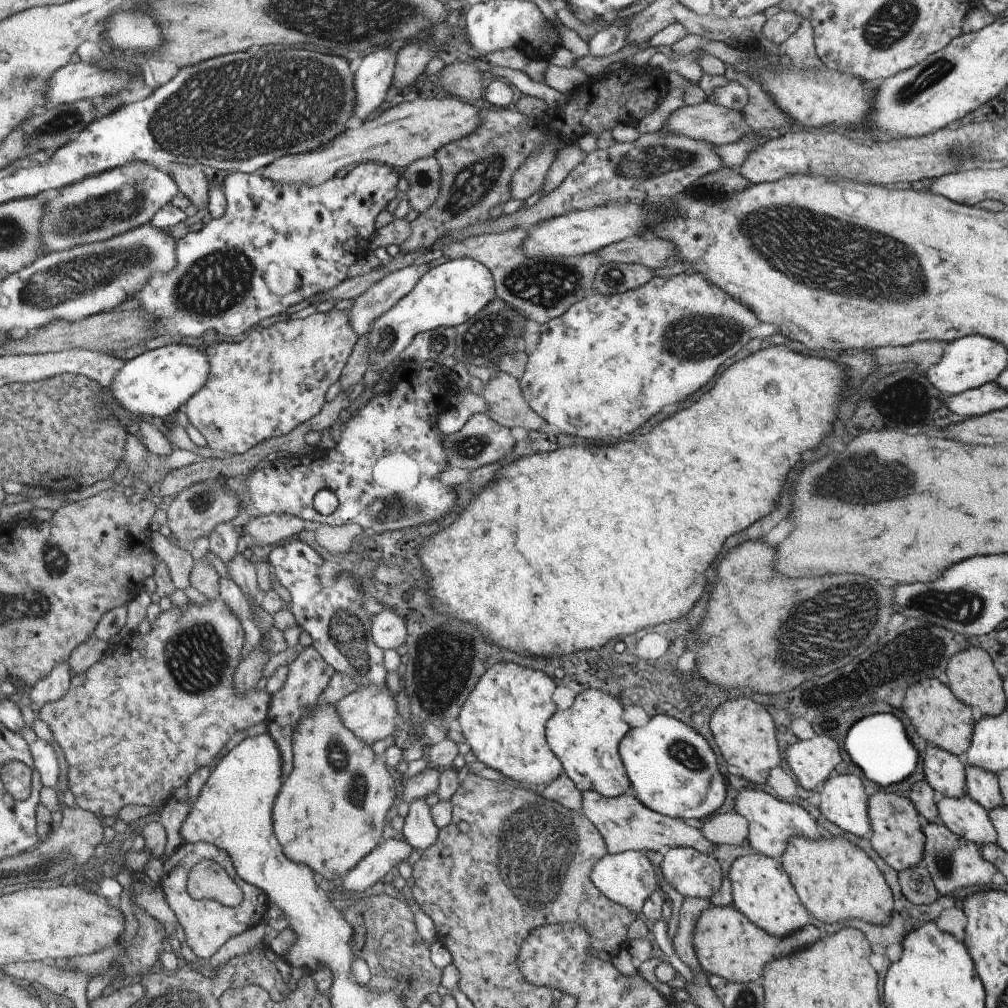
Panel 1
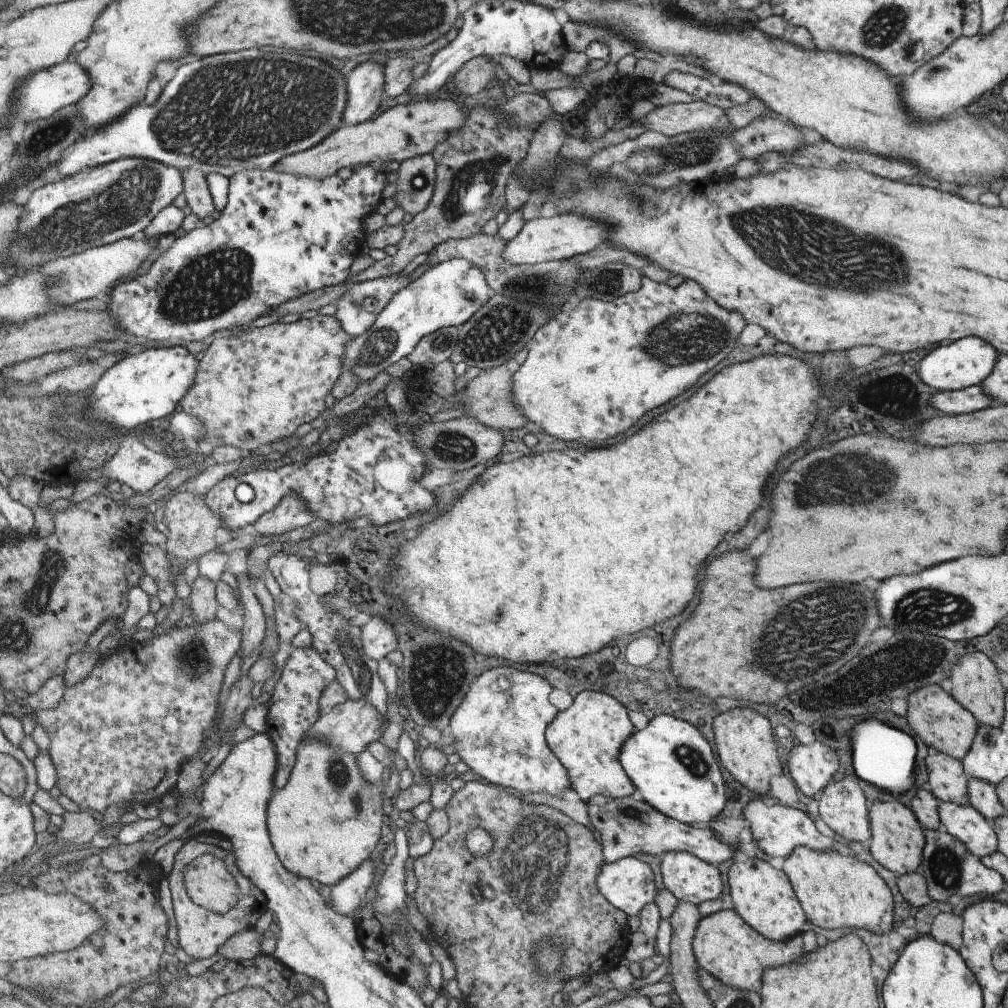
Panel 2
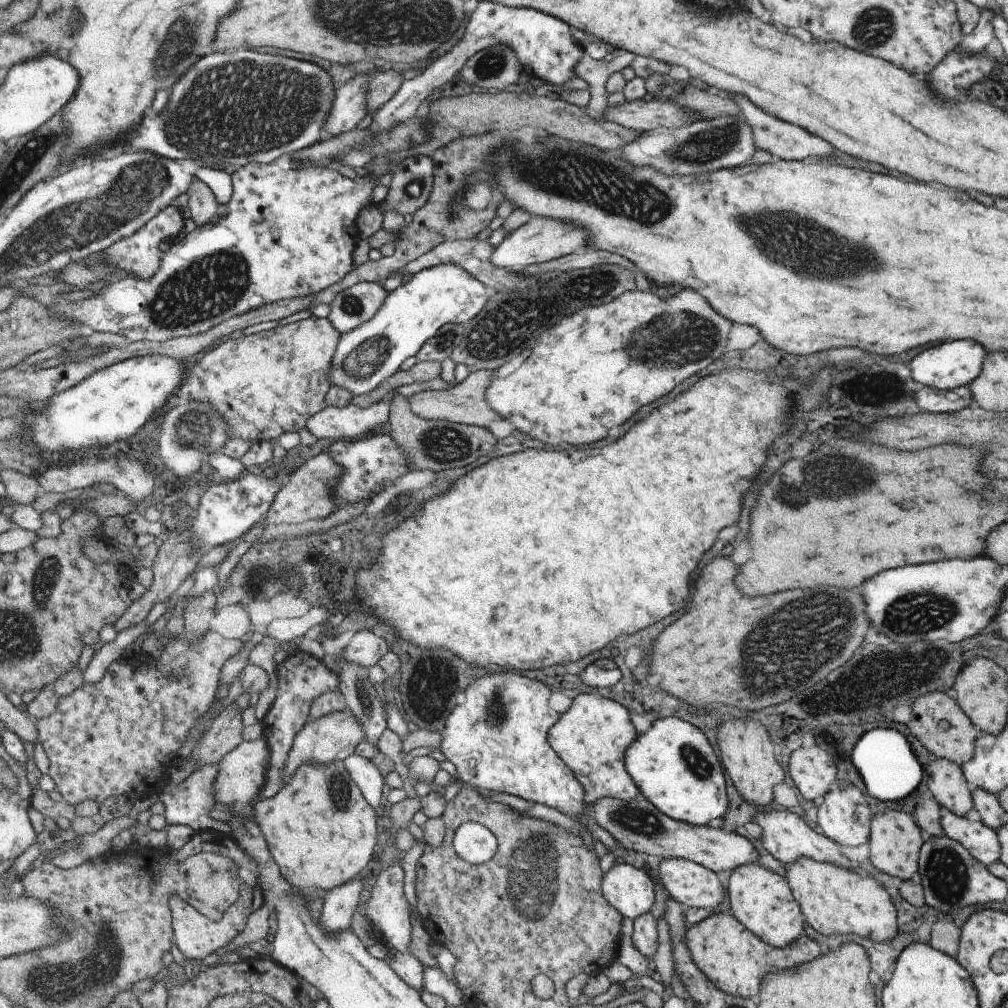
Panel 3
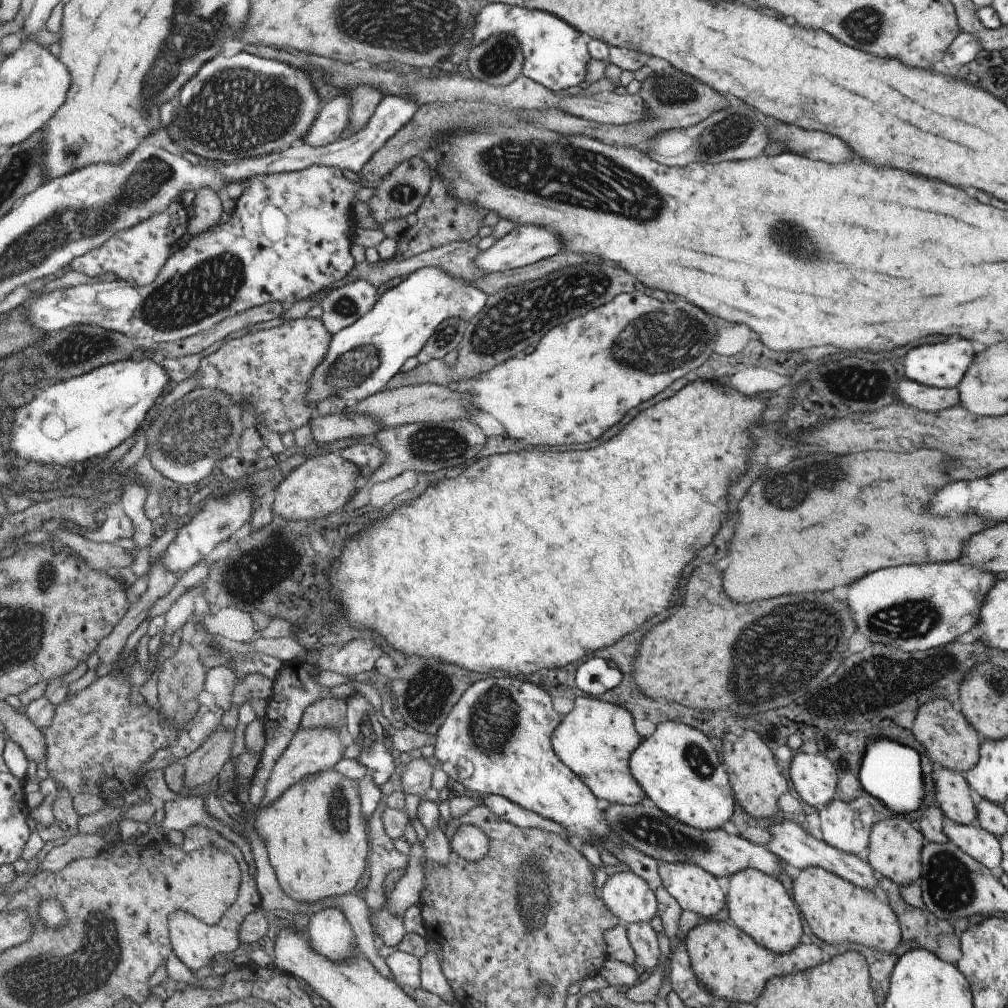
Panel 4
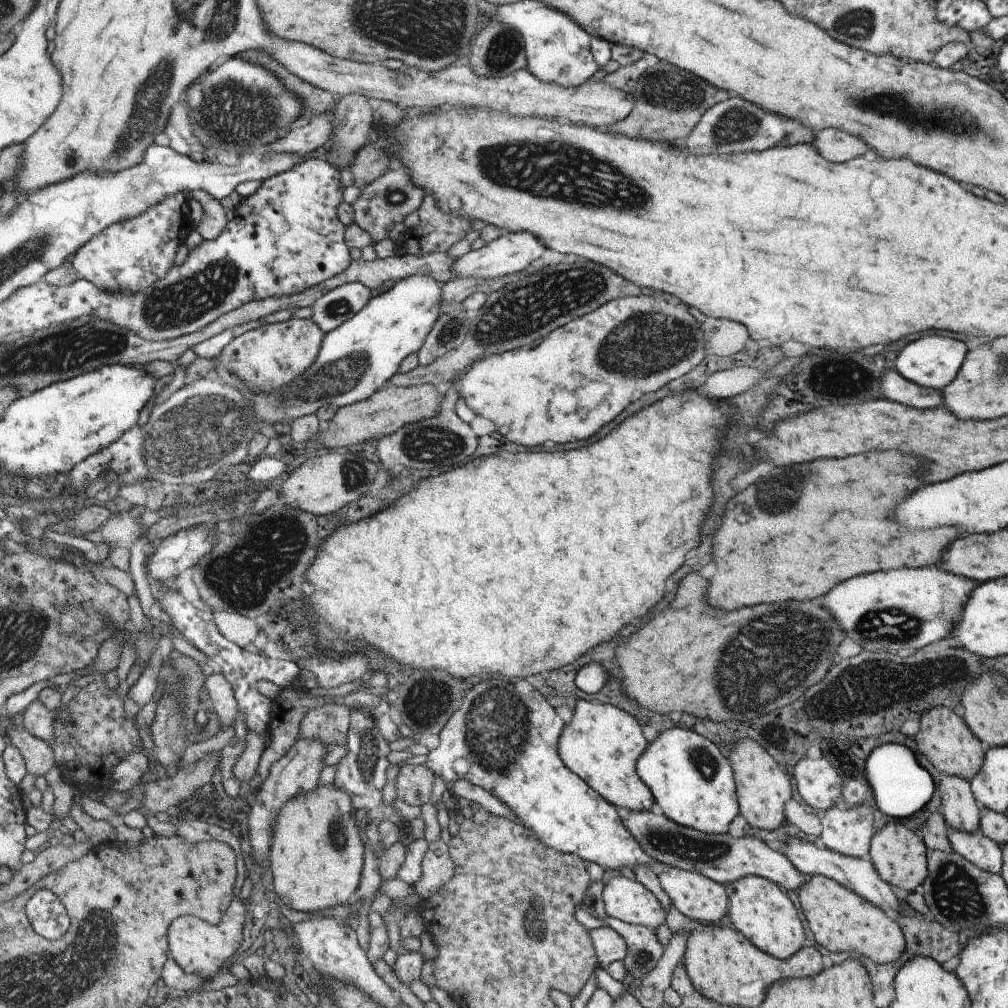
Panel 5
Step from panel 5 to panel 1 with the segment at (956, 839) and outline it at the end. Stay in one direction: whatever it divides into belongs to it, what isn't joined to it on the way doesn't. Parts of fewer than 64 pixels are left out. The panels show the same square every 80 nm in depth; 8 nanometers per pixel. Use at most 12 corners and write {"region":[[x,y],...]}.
{"region":[[966,792],[939,796],[941,823],[977,848],[995,843],[988,812]]}

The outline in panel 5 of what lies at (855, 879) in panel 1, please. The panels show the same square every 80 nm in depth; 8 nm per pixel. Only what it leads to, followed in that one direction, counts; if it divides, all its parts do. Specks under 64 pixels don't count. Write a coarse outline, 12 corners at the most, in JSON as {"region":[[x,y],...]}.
{"region":[[803,876],[797,902],[819,946],[900,956],[893,915],[833,879]]}

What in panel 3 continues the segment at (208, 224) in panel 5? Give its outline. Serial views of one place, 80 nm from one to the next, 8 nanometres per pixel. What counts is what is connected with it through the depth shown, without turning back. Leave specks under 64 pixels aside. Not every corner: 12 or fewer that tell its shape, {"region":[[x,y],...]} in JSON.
{"region":[[195,176],[187,192],[197,226],[217,214],[216,194]]}

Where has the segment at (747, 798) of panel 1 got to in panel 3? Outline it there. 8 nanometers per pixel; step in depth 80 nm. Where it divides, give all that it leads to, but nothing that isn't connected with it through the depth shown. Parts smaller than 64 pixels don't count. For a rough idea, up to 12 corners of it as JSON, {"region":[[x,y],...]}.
{"region":[[763,808],[752,820],[782,865],[799,857],[853,869],[830,838],[794,811]]}

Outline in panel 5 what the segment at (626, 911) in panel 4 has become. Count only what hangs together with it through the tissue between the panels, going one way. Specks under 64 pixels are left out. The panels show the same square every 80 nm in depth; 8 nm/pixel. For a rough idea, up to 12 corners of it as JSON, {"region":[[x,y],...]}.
{"region":[[635,879],[602,886],[608,916],[654,930],[666,912]]}

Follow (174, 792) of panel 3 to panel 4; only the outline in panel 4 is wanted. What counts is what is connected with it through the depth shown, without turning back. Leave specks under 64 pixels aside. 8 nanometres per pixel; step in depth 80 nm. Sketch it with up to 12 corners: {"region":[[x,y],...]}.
{"region":[[181,796],[164,804],[165,830],[207,826],[241,848],[255,876],[246,838],[207,810],[205,796]]}

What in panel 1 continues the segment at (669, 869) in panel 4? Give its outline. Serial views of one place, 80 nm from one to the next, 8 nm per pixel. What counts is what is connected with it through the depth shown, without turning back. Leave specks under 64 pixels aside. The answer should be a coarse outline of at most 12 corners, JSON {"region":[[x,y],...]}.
{"region":[[663,850],[659,869],[684,898],[709,899],[722,881],[715,857]]}

